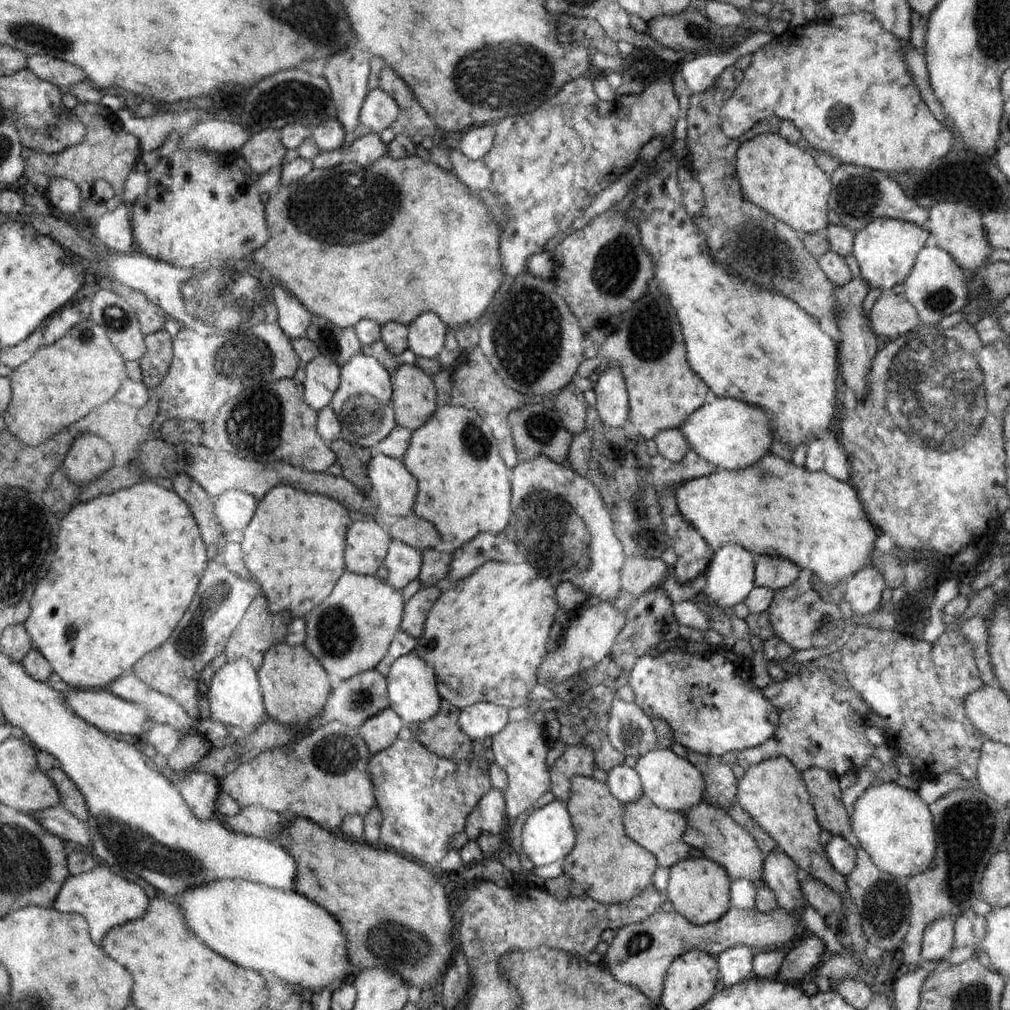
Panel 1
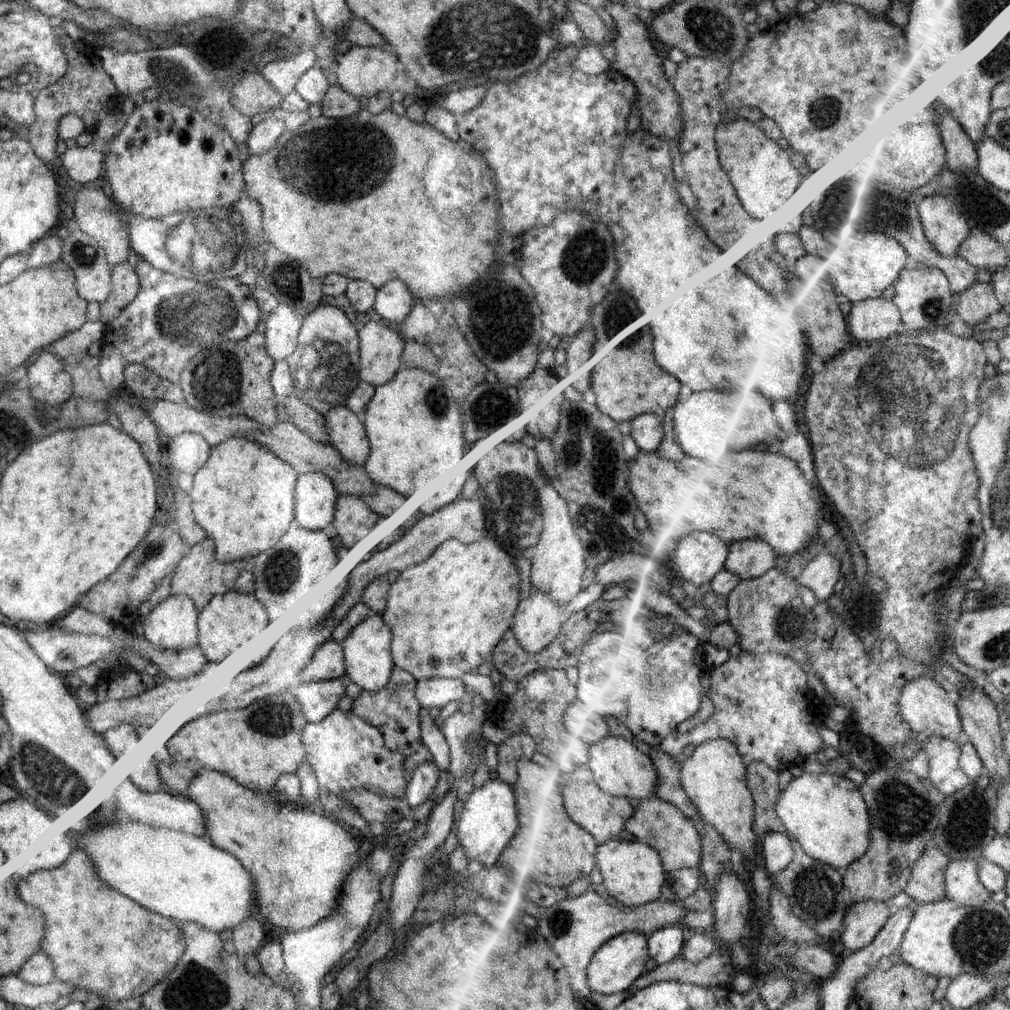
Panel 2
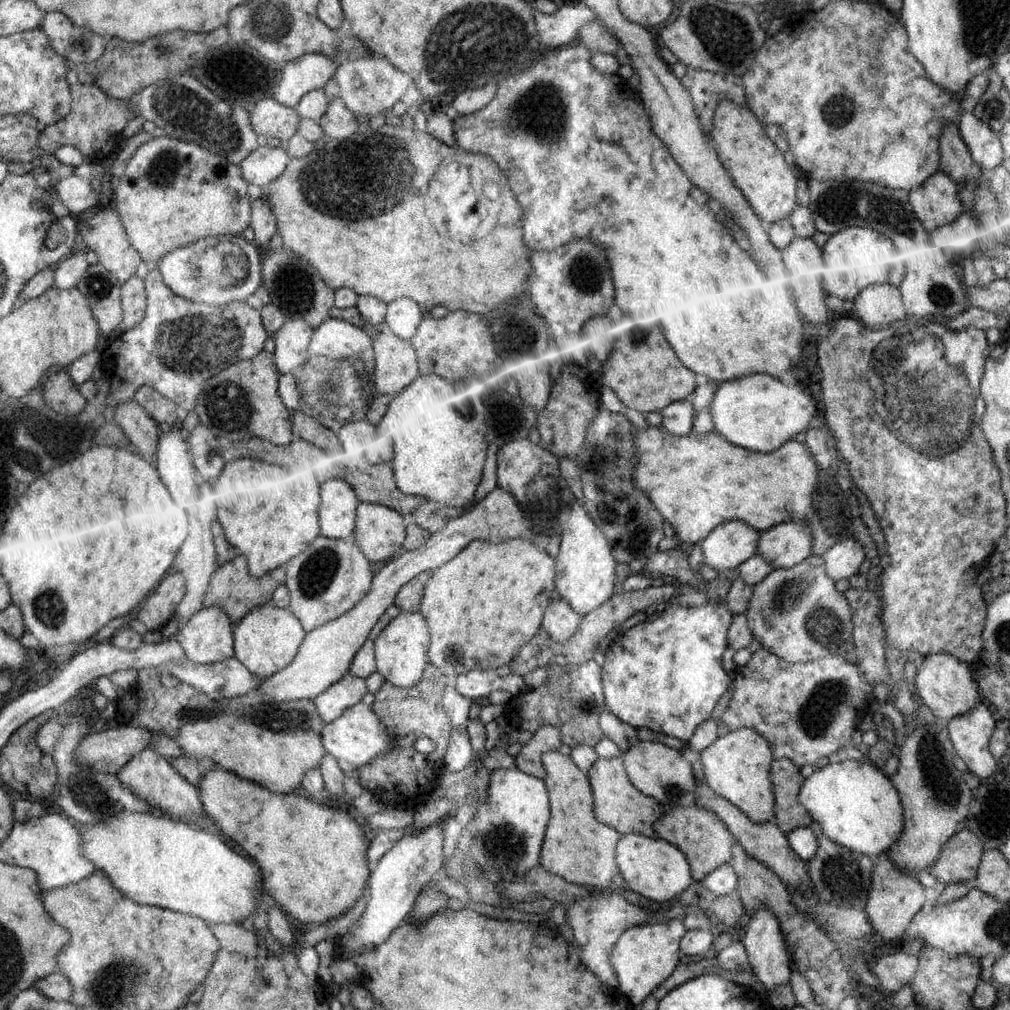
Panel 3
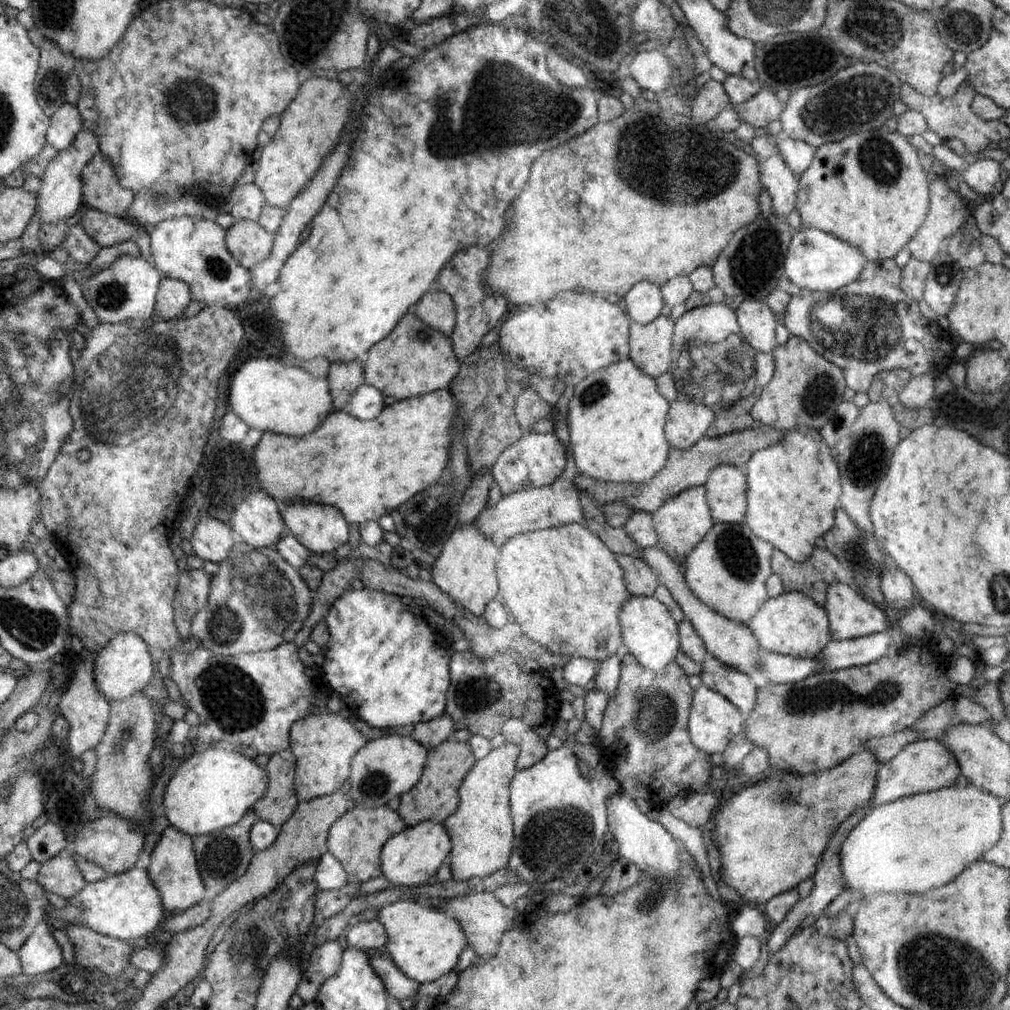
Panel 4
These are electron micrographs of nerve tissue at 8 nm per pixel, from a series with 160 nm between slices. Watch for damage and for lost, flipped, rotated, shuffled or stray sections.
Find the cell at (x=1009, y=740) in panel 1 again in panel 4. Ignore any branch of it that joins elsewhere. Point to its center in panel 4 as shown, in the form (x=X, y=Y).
(x=124, y=667)

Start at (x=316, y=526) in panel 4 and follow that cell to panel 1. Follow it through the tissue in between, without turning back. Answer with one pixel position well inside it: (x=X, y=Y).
(x=732, y=577)

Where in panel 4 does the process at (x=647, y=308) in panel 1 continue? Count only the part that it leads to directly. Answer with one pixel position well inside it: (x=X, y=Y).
(x=414, y=360)

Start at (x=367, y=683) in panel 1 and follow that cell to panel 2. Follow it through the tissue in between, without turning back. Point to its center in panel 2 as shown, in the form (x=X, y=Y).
(x=329, y=663)

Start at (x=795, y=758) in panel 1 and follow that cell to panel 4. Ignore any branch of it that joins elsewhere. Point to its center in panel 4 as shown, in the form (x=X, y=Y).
(x=251, y=700)

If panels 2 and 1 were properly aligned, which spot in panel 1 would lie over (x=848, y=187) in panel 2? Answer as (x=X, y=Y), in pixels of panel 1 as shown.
(x=862, y=179)

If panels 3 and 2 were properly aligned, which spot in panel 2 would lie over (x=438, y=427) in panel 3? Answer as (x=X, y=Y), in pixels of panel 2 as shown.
(x=417, y=421)

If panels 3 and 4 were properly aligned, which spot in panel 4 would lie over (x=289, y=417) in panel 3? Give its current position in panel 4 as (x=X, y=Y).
(x=759, y=400)

